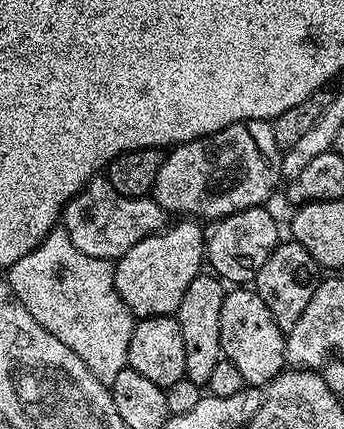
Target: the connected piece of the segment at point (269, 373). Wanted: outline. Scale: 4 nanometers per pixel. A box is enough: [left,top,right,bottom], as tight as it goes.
[218,286,286,386]

